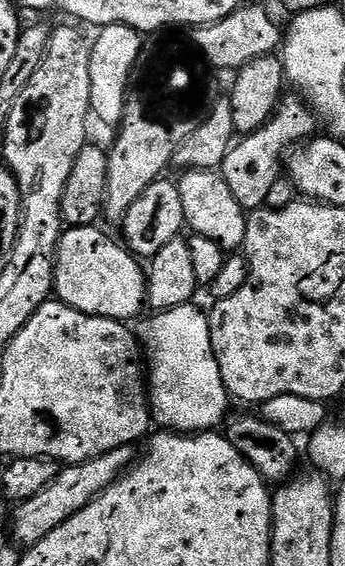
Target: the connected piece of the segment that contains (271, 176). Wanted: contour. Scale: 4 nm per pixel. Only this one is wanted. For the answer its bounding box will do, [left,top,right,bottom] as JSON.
[219,95,319,210]

